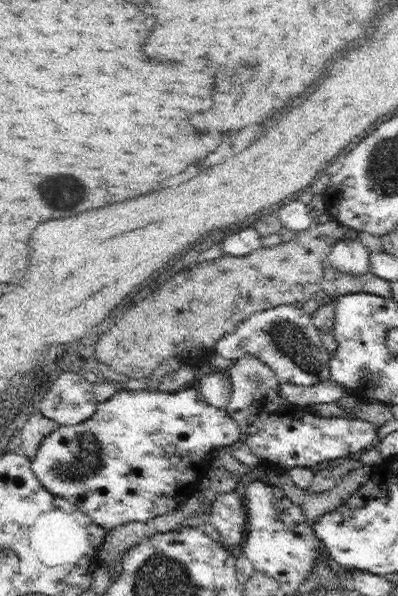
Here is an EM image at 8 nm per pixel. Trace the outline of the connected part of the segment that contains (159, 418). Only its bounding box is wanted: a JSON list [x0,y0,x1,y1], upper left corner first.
[30,387,240,529]

